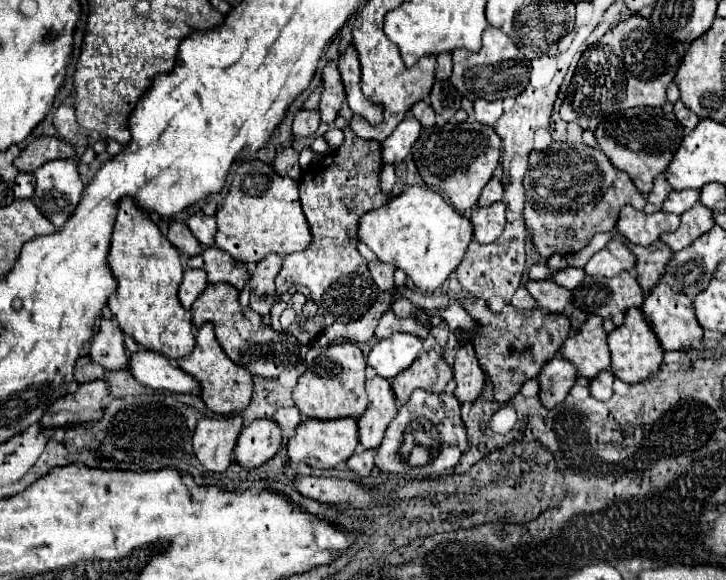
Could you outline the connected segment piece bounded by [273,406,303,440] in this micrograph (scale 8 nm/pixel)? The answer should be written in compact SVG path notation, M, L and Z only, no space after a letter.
M293 406L293 408L279 408L279 410L275 412L273 420L277 420L279 428L283 430L285 440L289 440L289 438L293 438L293 432L295 432L295 428L301 424L303 418L301 418L301 412Z

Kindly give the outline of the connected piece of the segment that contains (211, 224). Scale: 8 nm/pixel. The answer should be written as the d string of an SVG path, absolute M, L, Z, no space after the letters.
M197 210L195 214L191 214L191 218L187 220L187 226L191 228L191 232L195 234L195 238L201 242L203 248L213 246L213 236L217 232L217 224L213 216L205 216L203 210Z

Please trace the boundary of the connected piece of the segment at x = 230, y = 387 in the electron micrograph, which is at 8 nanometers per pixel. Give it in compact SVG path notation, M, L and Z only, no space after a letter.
M205 322L195 338L195 348L189 356L175 360L177 366L191 374L195 380L199 380L201 386L201 400L205 402L205 406L217 414L231 414L231 412L241 412L249 406L251 402L251 394L253 394L253 382L251 382L251 374L245 368L239 368L237 364L233 364L227 354L221 350L219 342L215 340L215 328L213 324Z

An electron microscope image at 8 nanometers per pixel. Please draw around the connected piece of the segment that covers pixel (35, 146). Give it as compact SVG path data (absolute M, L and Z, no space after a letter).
M39 136L35 138L23 152L21 156L13 162L21 172L35 172L39 166L43 166L49 160L55 158L73 158L73 148L59 138L49 138L49 136Z

